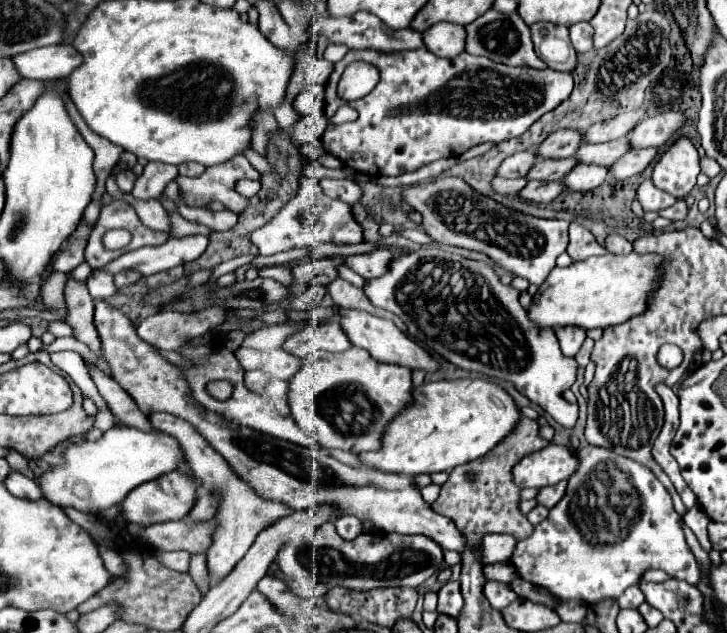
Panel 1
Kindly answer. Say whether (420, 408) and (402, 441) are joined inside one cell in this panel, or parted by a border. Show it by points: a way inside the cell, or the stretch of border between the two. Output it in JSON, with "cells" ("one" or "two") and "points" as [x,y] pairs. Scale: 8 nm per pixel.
{"cells":"one","points":[[403,425]]}

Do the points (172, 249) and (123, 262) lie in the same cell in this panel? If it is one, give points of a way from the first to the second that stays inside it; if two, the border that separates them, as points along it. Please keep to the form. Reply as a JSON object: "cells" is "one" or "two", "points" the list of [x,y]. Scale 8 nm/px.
{"cells":"one","points":[[147,256]]}

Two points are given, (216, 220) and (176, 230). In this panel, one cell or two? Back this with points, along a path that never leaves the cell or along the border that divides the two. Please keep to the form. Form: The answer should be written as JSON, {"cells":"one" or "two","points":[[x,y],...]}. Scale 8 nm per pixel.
{"cells":"two","points":[[178,209],[179,214],[181,214],[183,218],[189,220],[189,222],[196,222],[197,224],[208,226],[209,228],[212,228],[216,231]]}

